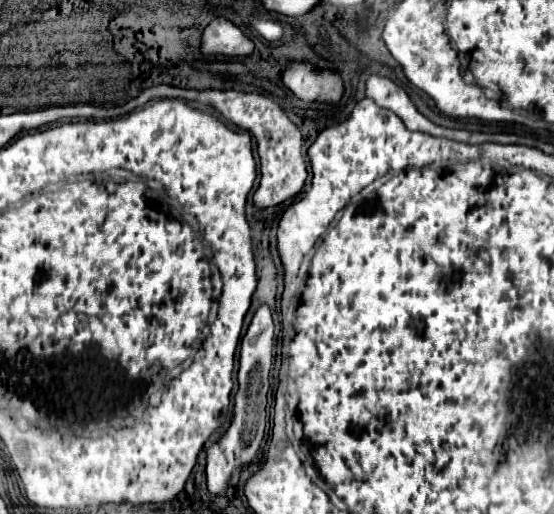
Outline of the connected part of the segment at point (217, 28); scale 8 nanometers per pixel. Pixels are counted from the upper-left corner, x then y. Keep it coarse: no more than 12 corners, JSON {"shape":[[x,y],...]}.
{"shape":[[217,17],[203,29],[203,55],[247,57],[253,43]]}

